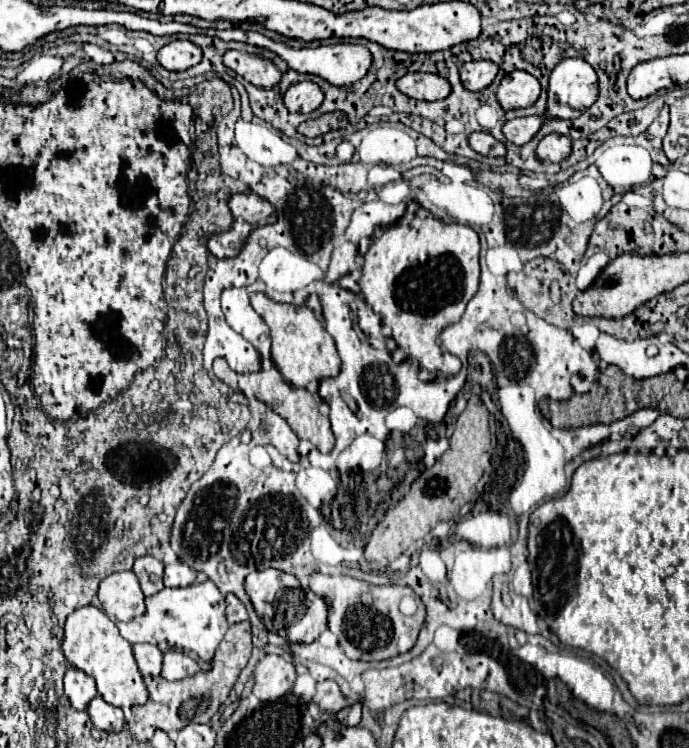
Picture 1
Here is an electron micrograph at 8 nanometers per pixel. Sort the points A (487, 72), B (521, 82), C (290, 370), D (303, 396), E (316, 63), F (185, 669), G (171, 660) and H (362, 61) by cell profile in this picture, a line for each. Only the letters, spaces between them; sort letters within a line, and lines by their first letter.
A
B
C
D
E H
F G

